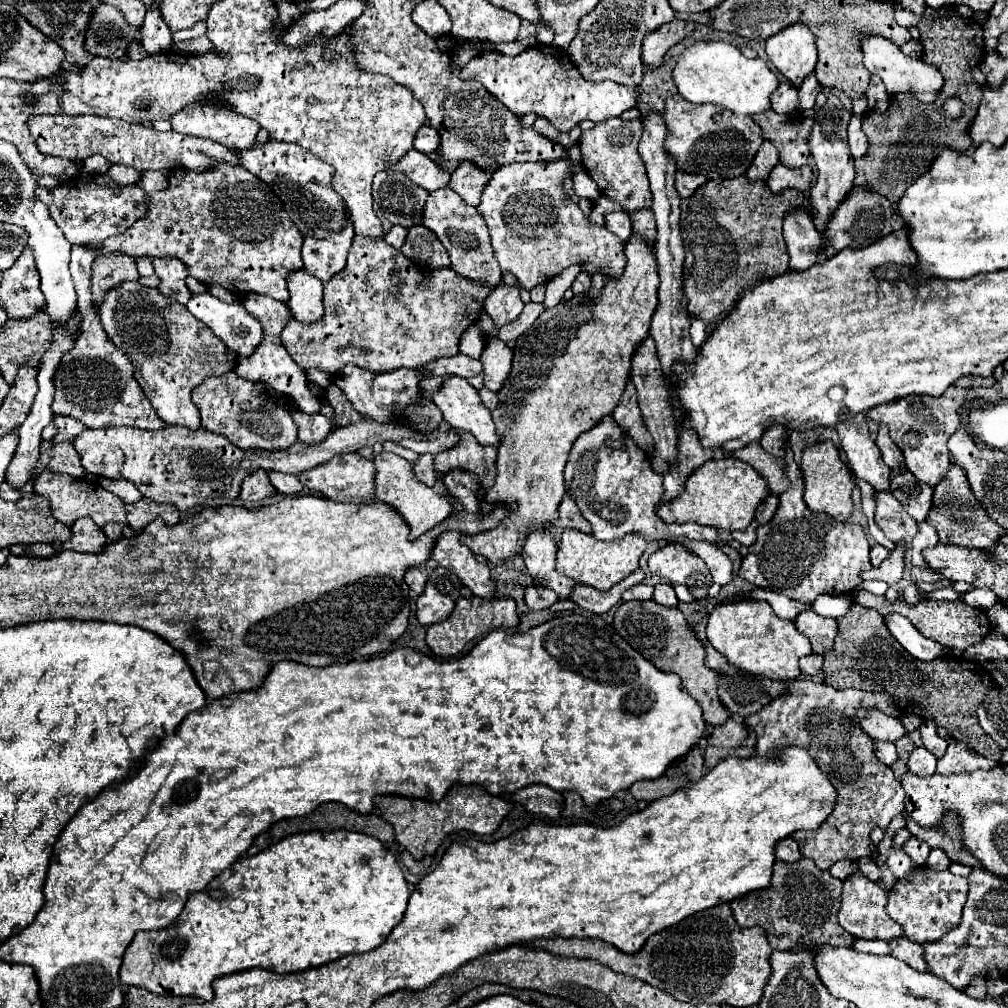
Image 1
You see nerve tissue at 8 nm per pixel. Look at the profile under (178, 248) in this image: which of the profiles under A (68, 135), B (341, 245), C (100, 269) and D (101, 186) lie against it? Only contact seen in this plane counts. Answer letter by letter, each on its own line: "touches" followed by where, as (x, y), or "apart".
A: touches (211, 166)
B: touches (300, 252)
C: touches (120, 251)
D: touches (126, 229)

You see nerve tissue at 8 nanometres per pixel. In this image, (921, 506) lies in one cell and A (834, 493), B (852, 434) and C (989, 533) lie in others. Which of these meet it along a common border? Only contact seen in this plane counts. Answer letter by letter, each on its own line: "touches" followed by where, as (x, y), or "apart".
A: apart
B: touches (889, 481)
C: touches (931, 503)

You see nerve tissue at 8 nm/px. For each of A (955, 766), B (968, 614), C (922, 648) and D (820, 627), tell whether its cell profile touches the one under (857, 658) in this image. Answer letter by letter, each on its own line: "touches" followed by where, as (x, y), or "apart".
A: touches (965, 743)
B: touches (869, 607)
C: touches (906, 649)
D: touches (835, 637)

